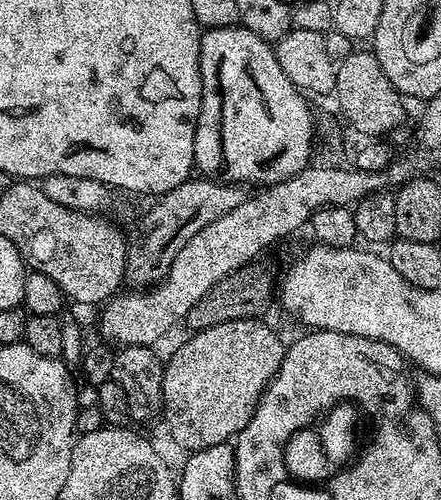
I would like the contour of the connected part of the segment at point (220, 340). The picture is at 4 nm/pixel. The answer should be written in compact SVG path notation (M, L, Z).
M245 317L244 319L236 319L235 321L225 321L224 323L216 323L216 327L208 327L200 329L189 334L190 338L175 351L167 360L163 368L163 395L162 410L164 418L166 417L166 425L170 428L169 440L187 451L195 449L203 449L204 447L216 447L217 445L227 444L231 439L237 437L243 427L248 423L250 417L257 409L257 403L262 393L270 386L271 381L280 369L281 361L285 357L287 346L282 345L282 341L278 338L278 333L270 325L265 325L265 320L255 319L253 317Z

